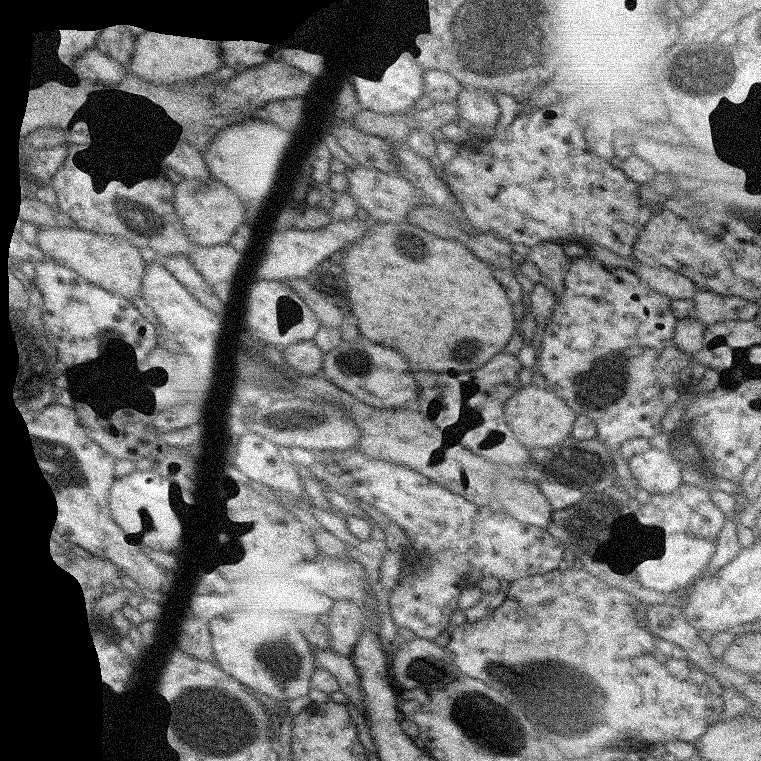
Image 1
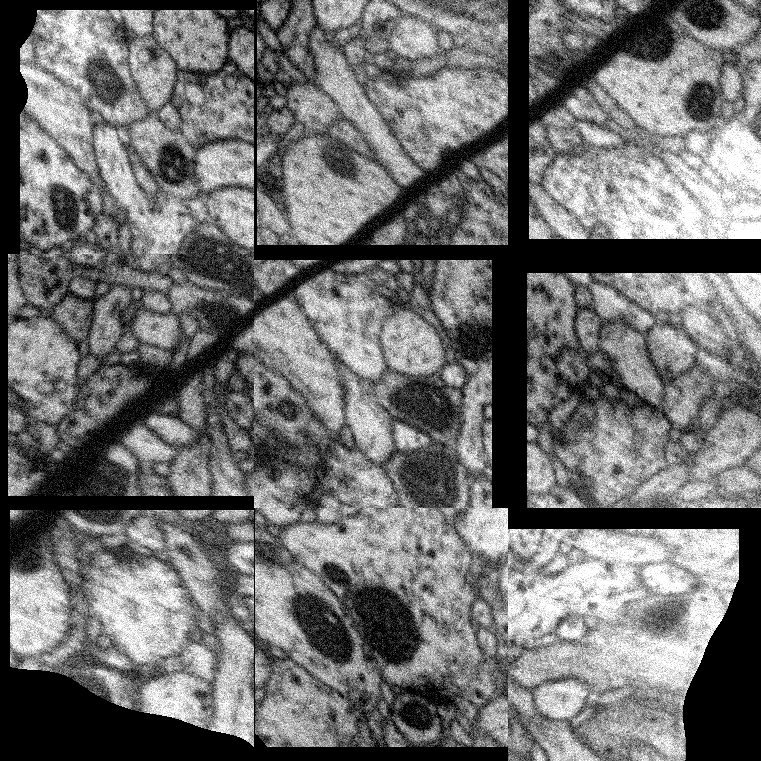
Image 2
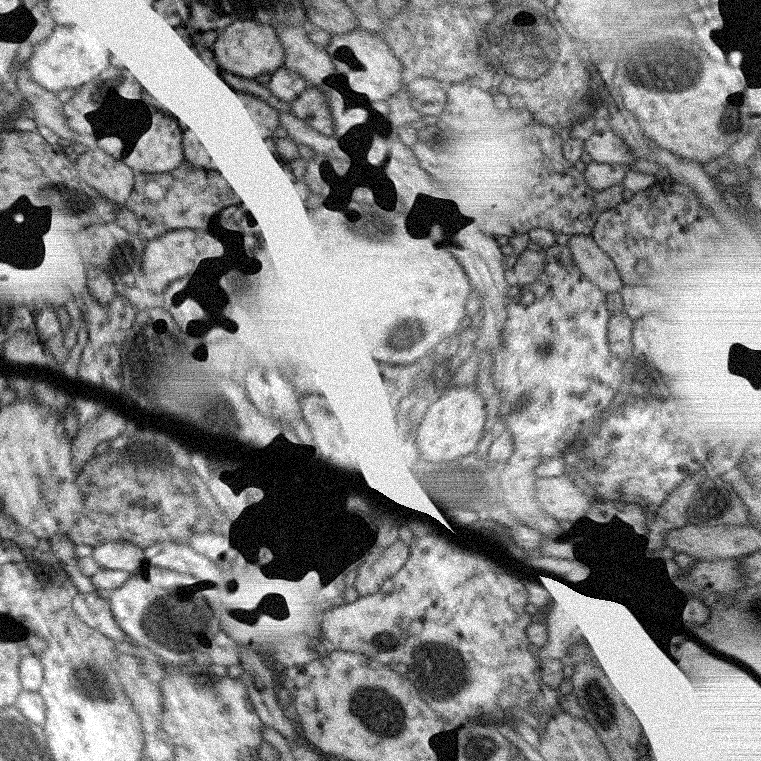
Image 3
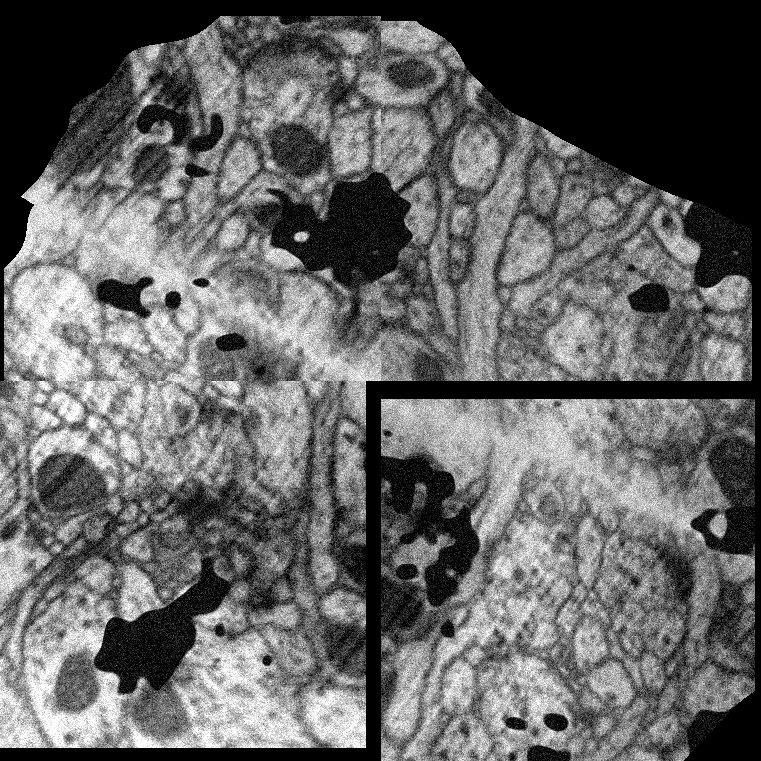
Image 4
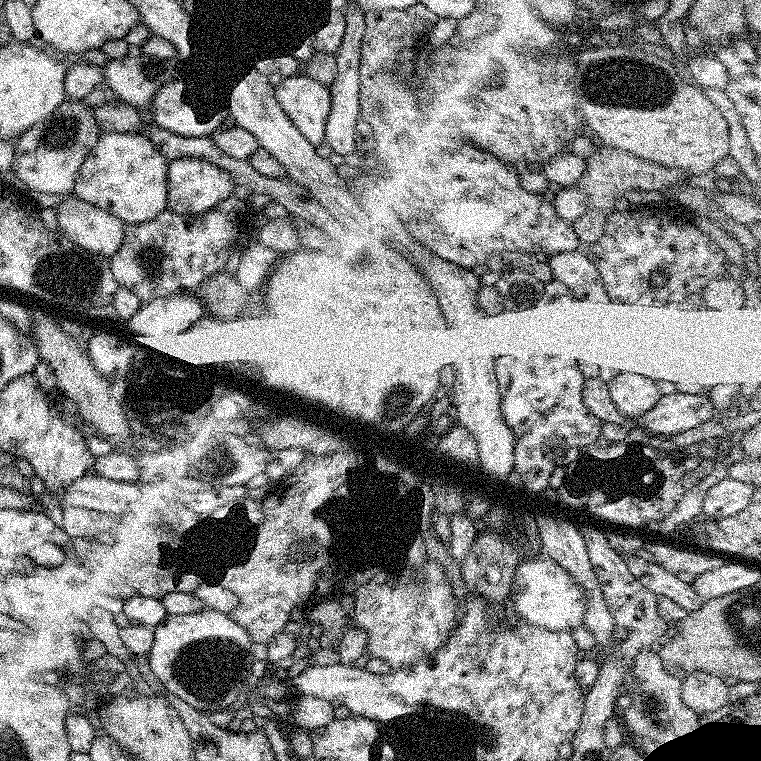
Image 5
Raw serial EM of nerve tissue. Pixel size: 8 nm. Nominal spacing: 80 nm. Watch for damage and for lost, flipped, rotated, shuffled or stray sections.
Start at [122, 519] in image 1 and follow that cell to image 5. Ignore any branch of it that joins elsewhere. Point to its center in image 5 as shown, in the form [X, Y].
[42, 597]

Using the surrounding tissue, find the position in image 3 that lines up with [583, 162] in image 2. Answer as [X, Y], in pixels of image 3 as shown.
[626, 208]

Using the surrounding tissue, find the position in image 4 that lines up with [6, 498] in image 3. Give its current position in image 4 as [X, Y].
[28, 325]

